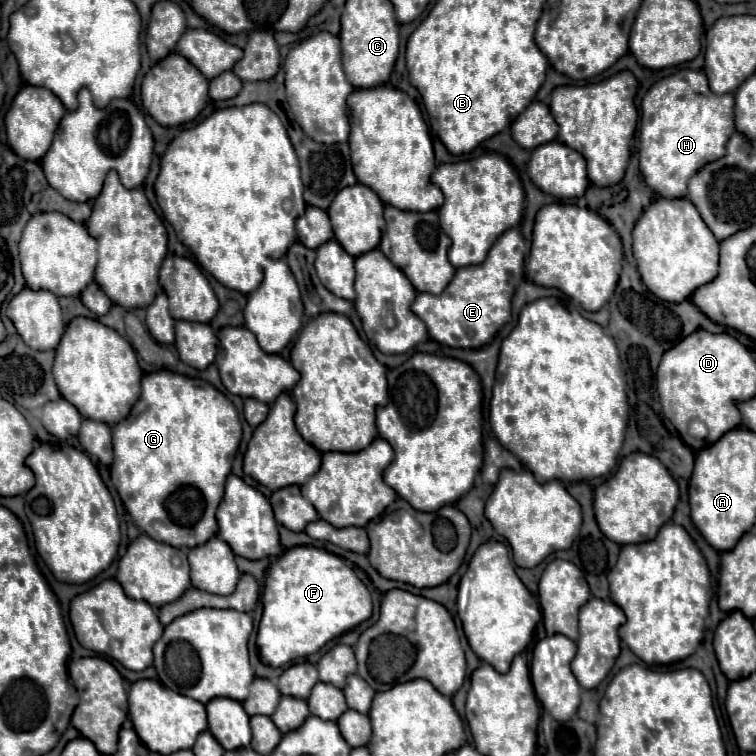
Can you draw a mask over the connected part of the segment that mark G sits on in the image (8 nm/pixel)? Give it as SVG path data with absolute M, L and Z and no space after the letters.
M168 370L146 374L142 378L142 396L138 404L128 418L112 428L114 462L110 466L110 476L136 526L150 538L174 548L194 548L216 536L216 508L222 502L224 482L232 470L240 440L242 426L238 410L214 386Z

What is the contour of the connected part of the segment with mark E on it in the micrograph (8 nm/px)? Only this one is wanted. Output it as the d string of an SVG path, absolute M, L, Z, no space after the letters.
M516 228L506 230L490 248L480 266L458 268L452 282L438 296L418 294L410 306L412 312L426 324L430 338L450 348L482 348L490 338L510 322L510 304L518 284L524 278L524 256L528 248Z

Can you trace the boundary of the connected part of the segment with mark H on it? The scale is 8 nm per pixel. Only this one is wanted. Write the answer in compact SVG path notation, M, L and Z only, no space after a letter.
M680 70L668 78L662 78L642 98L640 172L646 184L662 198L684 198L688 194L688 180L706 164L716 162L726 154L726 142L734 132L734 96L714 96L702 70Z

